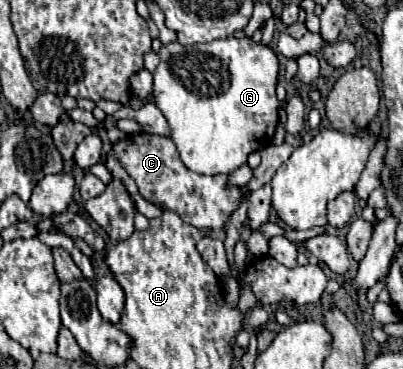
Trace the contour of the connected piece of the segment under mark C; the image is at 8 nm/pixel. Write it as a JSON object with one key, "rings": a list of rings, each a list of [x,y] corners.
{"rings":[[[137,134],[113,144],[113,156],[125,166],[127,174],[137,182],[141,196],[161,208],[177,212],[187,224],[195,228],[217,230],[229,222],[229,216],[239,206],[239,188],[227,188],[227,176],[205,176],[191,172],[179,158],[175,144],[163,136]]]}

